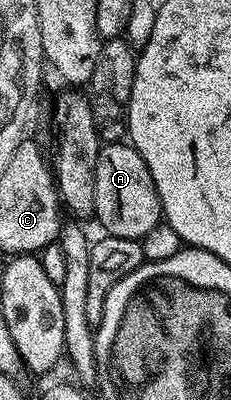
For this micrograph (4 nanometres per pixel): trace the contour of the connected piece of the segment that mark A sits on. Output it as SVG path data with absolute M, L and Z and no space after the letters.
M103 144L96 159L96 203L94 217L112 237L139 240L152 227L163 220L162 204L156 191L156 183L144 163L144 159L134 150L133 145Z

